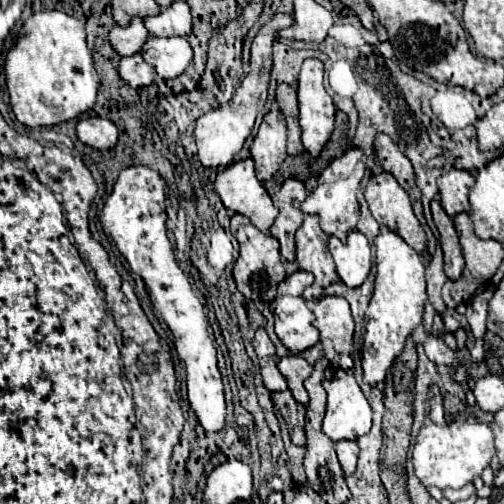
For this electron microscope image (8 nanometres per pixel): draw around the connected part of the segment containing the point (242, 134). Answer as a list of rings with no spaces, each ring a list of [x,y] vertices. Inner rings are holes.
[[[275,13],[269,23],[265,23],[259,33],[253,39],[251,45],[251,71],[247,73],[247,77],[243,79],[243,83],[239,85],[239,89],[233,93],[231,101],[223,107],[217,107],[209,113],[203,113],[197,123],[195,123],[195,141],[199,147],[199,161],[205,167],[227,167],[235,153],[241,151],[245,139],[251,135],[253,131],[253,123],[255,117],[259,113],[259,109],[265,105],[267,101],[267,87],[269,87],[269,73],[271,73],[271,45],[277,37],[279,29],[285,29],[293,23],[293,17],[285,15],[285,13]]]

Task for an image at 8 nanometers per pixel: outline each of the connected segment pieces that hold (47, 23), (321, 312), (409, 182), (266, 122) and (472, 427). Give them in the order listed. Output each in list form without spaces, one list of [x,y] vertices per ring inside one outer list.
[[[37,11],[23,21],[17,43],[5,57],[11,109],[27,127],[57,125],[89,111],[97,99],[99,79],[85,43],[85,25],[63,11]]]
[[[323,297],[315,303],[315,327],[321,333],[325,357],[333,367],[349,371],[353,367],[354,320],[343,297]]]
[[[377,133],[375,135],[375,155],[379,159],[379,163],[383,165],[383,169],[387,173],[391,173],[399,185],[409,193],[411,197],[411,203],[413,203],[413,209],[415,209],[415,215],[417,219],[425,223],[425,217],[423,217],[423,205],[421,205],[421,191],[415,183],[415,173],[413,173],[413,165],[411,161],[399,151],[399,147],[391,141],[389,135],[385,133]]]
[[[271,109],[263,117],[261,127],[251,143],[251,157],[255,161],[255,173],[259,181],[271,179],[279,165],[285,161],[287,157],[285,137],[287,137],[285,117],[279,109]]]
[[[459,411],[445,415],[445,419],[445,427],[437,427],[435,423],[423,427],[413,445],[413,467],[425,487],[465,487],[467,483],[473,483],[475,477],[481,477],[487,467],[491,467],[491,459],[497,451],[489,423],[479,419],[475,413]]]

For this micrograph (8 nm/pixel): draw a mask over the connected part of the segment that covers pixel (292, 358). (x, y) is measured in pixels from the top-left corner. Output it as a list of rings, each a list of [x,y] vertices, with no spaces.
[[[289,355],[289,357],[283,357],[279,359],[279,371],[281,375],[287,379],[287,385],[295,397],[297,403],[301,405],[307,405],[307,391],[303,387],[303,381],[311,375],[313,367],[301,357],[301,355]]]

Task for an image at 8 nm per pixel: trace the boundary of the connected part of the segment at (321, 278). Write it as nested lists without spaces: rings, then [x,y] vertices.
[[[307,215],[303,225],[295,233],[297,243],[297,265],[301,271],[313,273],[315,281],[305,289],[303,297],[307,301],[319,299],[323,291],[337,279],[337,271],[333,265],[333,257],[327,247],[327,235],[319,227],[319,217]]]

